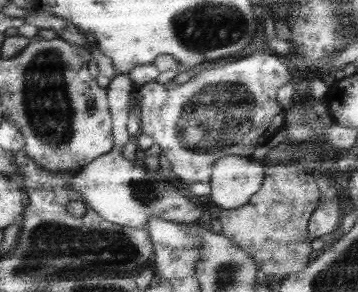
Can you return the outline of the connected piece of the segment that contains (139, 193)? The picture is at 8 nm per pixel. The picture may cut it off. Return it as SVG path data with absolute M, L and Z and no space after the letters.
M118 75L110 87L108 87L108 105L112 105L112 117L114 117L114 133L116 133L116 147L108 153L90 163L88 167L76 171L72 177L72 187L80 193L82 203L98 213L104 221L116 223L120 227L132 227L148 231L148 223L152 219L164 219L180 225L194 225L194 221L200 219L202 211L200 207L188 199L186 191L180 191L180 185L176 185L172 179L166 179L164 175L150 175L146 167L134 165L132 159L124 155L124 147L130 141L128 133L128 115L130 115L130 101L136 101L136 83L130 79L130 75Z

